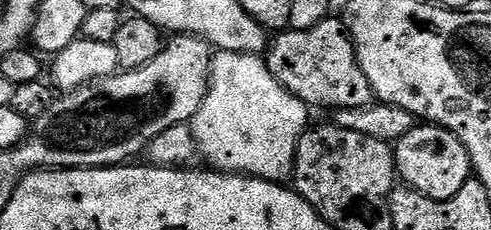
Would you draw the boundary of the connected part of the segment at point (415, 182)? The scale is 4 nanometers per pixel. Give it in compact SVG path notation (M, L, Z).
M431 123L417 124L402 139L395 142L396 172L399 180L409 189L417 189L435 201L445 201L458 191L473 176L472 157L466 147L448 129Z

